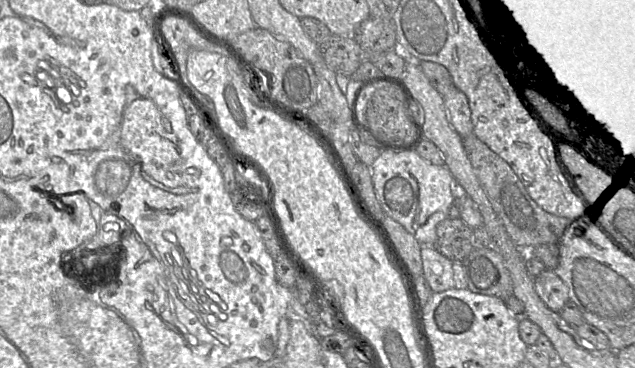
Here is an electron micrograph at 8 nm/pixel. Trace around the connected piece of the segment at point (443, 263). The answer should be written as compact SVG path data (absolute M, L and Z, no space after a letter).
M422 246L423 276L434 293L455 288L453 262L433 246Z

